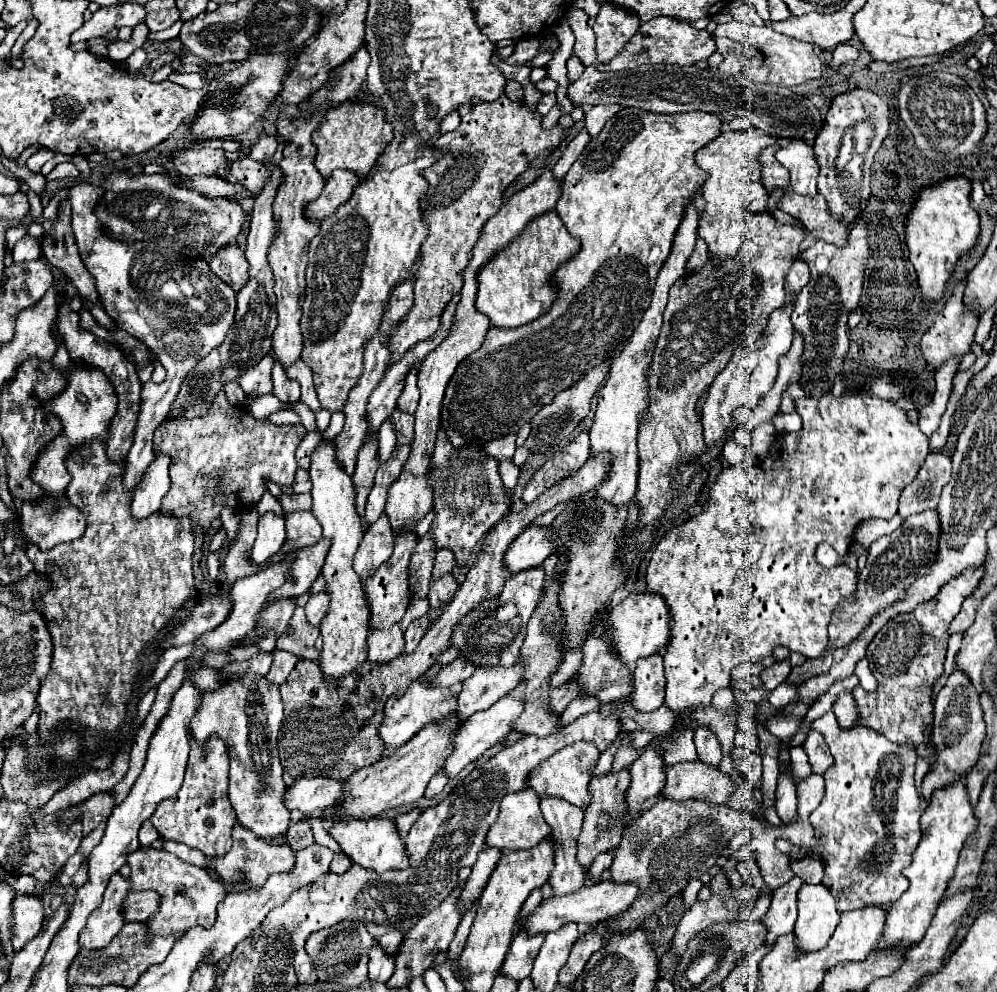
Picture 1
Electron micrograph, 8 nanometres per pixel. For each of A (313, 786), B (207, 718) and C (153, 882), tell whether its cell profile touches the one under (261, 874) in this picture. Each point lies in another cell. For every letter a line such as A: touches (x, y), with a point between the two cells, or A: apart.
A: apart
B: touches (253, 833)
C: touches (182, 859)

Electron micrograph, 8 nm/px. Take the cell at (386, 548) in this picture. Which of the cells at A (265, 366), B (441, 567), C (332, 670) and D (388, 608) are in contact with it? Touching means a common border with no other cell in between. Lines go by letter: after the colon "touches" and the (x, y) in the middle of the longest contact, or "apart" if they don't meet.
A: apart
B: apart
C: touches (355, 557)
D: touches (385, 561)

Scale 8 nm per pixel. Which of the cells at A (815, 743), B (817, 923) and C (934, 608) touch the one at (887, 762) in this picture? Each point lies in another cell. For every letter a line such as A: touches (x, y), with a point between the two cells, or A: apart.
A: touches (826, 745)
B: touches (833, 894)
C: touches (889, 739)

